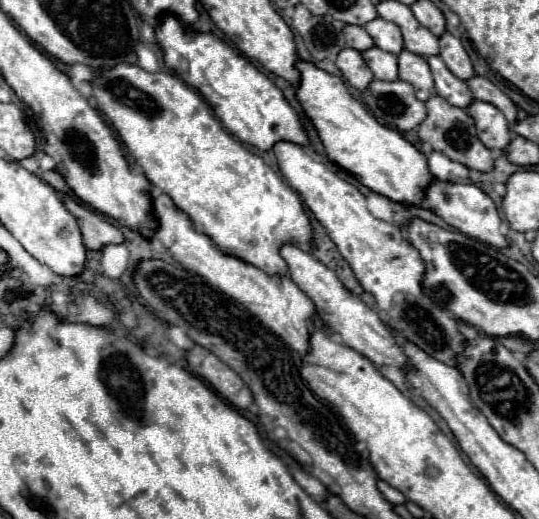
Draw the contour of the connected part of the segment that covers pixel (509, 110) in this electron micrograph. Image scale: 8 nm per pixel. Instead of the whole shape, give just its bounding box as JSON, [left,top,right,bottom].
[467,75,517,125]

